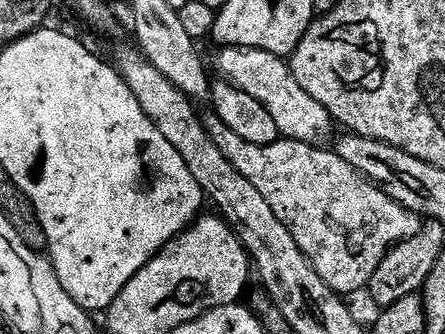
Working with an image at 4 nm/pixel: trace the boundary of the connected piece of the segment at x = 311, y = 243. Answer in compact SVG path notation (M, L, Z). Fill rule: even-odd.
M215 113L206 114L203 122L211 141L219 145L219 153L223 153L223 157L227 157L227 161L231 161L231 165L235 165L235 169L239 169L239 173L243 173L243 177L247 177L247 181L251 181L251 185L255 185L255 189L267 197L267 205L271 205L271 209L275 209L275 217L279 217L279 221L291 229L295 245L303 249L315 273L319 273L319 277L323 277L323 281L327 281L330 289L338 295L349 297L352 291L364 292L375 269L379 269L393 244L401 243L407 237L415 237L415 233L421 231L422 216L405 210L376 183L351 169L351 165L347 165L347 161L343 161L336 150L284 137L278 138L276 143L260 147L251 141L243 141L239 133L231 133L231 129L227 129L227 125L223 125Z

